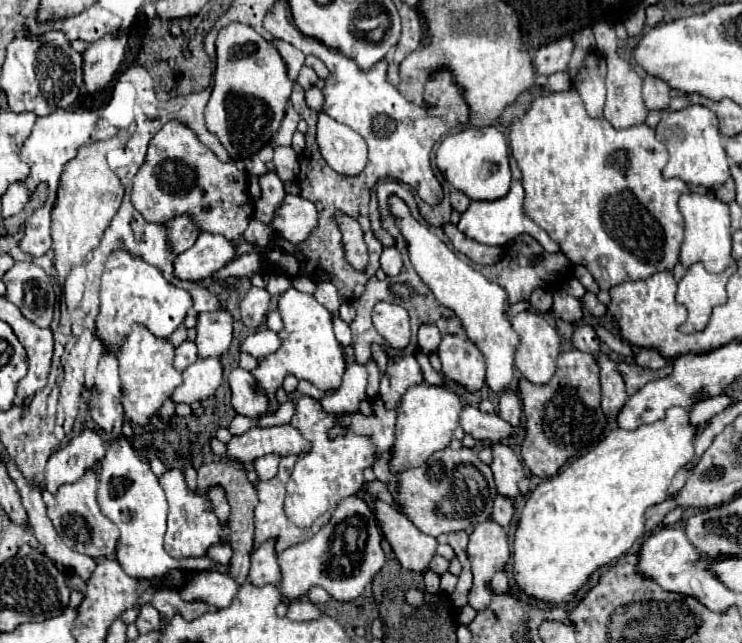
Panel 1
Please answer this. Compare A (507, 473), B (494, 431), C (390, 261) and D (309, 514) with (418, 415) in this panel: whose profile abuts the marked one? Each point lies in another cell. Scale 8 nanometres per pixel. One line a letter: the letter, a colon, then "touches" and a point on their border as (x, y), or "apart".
A: apart
B: touches (459, 415)
C: apart
D: touches (394, 430)

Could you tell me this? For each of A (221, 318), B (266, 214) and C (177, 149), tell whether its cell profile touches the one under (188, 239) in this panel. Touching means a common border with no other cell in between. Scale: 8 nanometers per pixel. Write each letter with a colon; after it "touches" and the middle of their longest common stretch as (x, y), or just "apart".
A: apart
B: apart
C: touches (189, 217)

